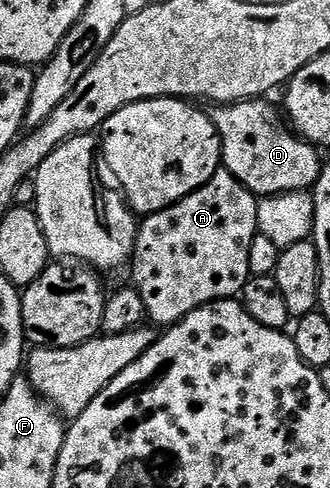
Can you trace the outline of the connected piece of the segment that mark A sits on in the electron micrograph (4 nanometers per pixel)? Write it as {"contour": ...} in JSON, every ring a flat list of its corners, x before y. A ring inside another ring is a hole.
{"contour":[[218,170,199,190,187,194,169,208,153,212,140,221,133,242,131,284,137,289,139,298,143,298,145,315,150,325,172,326,196,308,202,308,216,300,240,297,245,283,250,278,247,261,251,255,251,242,259,235,258,203,258,197,247,191,230,172]]}

